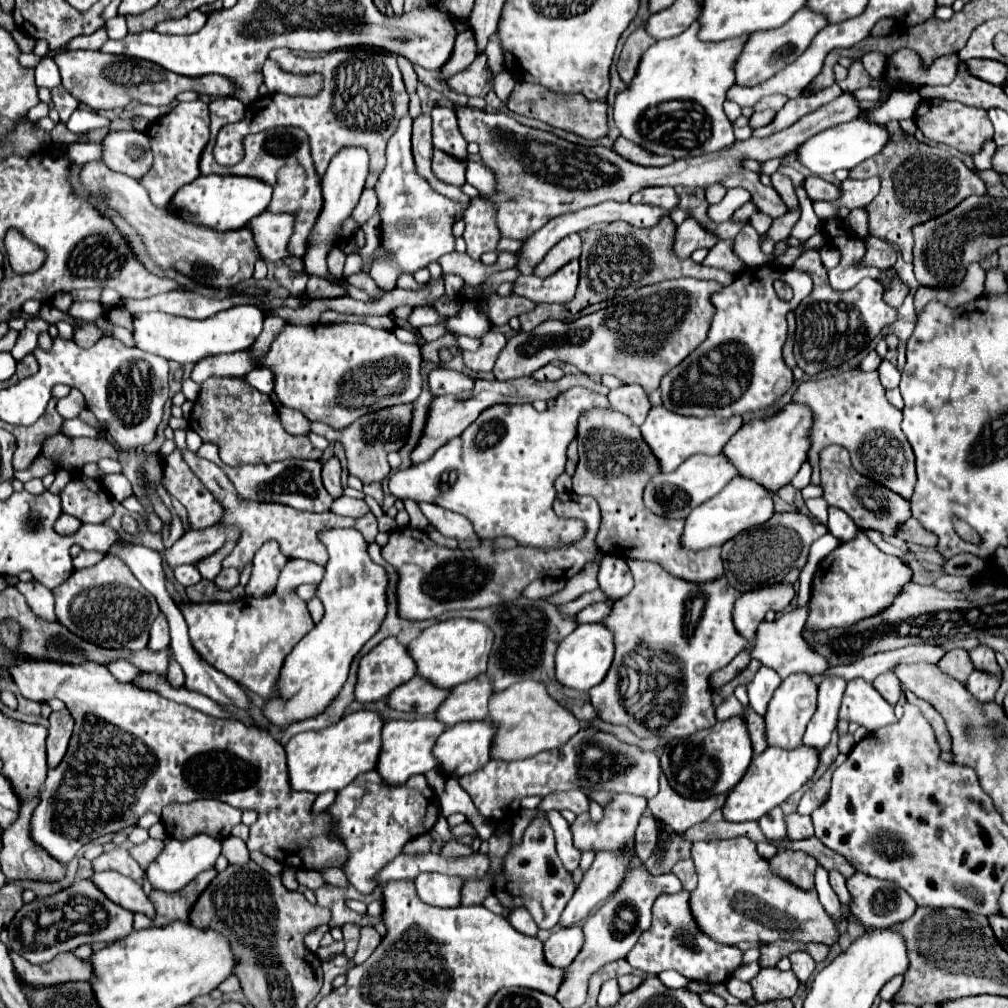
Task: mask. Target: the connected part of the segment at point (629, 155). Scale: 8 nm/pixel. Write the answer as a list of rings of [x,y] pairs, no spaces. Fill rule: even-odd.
[[[624,136],[616,138],[612,150],[616,150],[622,158],[626,158],[626,160],[630,160],[634,164],[640,164],[640,166],[664,166],[664,164],[672,162],[670,156],[656,156],[656,154],[652,154],[652,152],[640,148],[640,146],[636,146],[634,142],[626,140]]]

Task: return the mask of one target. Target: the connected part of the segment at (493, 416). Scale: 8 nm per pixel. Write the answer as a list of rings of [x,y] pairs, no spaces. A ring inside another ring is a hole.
[[[570,388],[566,392],[562,392],[558,398],[556,398],[556,404],[554,408],[548,408],[546,412],[536,412],[532,404],[516,404],[516,406],[490,406],[488,410],[484,410],[484,414],[480,414],[476,418],[476,422],[472,422],[472,426],[468,426],[464,430],[464,434],[460,434],[458,438],[452,438],[452,442],[446,442],[444,446],[440,446],[440,450],[436,450],[436,454],[426,460],[426,462],[420,462],[416,466],[410,466],[408,470],[396,470],[392,476],[390,476],[390,492],[400,498],[400,500],[414,500],[414,502],[430,502],[430,504],[438,504],[438,506],[444,506],[446,510],[454,510],[454,512],[460,512],[464,514],[466,518],[470,518],[470,522],[474,524],[476,532],[482,536],[482,538],[498,538],[498,536],[512,536],[516,540],[520,540],[520,546],[538,546],[538,548],[552,548],[552,546],[558,546],[560,542],[574,542],[578,540],[582,534],[584,534],[584,524],[582,522],[574,522],[574,520],[562,520],[554,514],[552,510],[552,502],[554,502],[554,496],[556,496],[556,490],[554,490],[554,480],[564,473],[567,463],[567,450],[570,440],[576,436],[576,428],[578,428],[578,418],[580,418],[580,412],[584,410],[590,410],[590,408],[598,408],[598,406],[604,406],[604,408],[610,408],[608,406],[608,400],[606,396],[600,396],[600,394],[594,394],[586,388]]]

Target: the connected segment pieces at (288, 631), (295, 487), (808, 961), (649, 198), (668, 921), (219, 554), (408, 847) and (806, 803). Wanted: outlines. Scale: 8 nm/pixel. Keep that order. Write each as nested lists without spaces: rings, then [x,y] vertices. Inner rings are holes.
[[[294,558],[284,566],[274,594],[264,598],[242,598],[236,602],[184,604],[170,580],[166,582],[166,588],[184,614],[192,646],[198,650],[198,654],[232,680],[244,684],[258,696],[268,698],[274,692],[274,684],[284,658],[314,626],[310,612],[306,610],[306,602],[296,598],[294,588],[305,583],[320,584],[324,572],[325,567],[316,562]]]
[[[202,444],[202,448],[198,450],[198,456],[218,464],[228,474],[228,478],[232,480],[232,484],[236,486],[236,490],[242,498],[260,500],[260,502],[280,502],[280,504],[288,504],[296,510],[308,510],[308,512],[326,512],[326,510],[330,510],[330,506],[334,502],[334,498],[322,486],[322,480],[320,480],[322,466],[318,460],[292,458],[292,460],[280,460],[280,462],[272,462],[272,464],[230,468],[220,460],[218,448],[214,444]]]
[[[792,952],[792,954],[790,954],[790,962],[792,962],[792,970],[794,970],[794,974],[800,978],[802,984],[810,978],[810,974],[812,974],[814,968],[816,968],[814,958],[808,956],[806,952]]]
[[[656,186],[656,188],[644,188],[644,190],[636,192],[636,194],[632,194],[630,202],[632,204],[648,202],[650,206],[660,206],[664,210],[672,210],[678,204],[678,198],[676,198],[674,188],[670,188],[670,186]]]
[[[660,894],[660,898],[656,898],[652,908],[654,918],[650,930],[646,930],[638,938],[636,946],[630,950],[626,960],[632,968],[652,972],[652,974],[664,970],[676,970],[686,978],[698,982],[708,982],[708,984],[726,982],[730,974],[738,968],[742,952],[736,946],[714,942],[712,938],[702,934],[690,914],[688,898],[690,898],[688,894]]]
[[[227,541],[216,553],[198,560],[196,568],[202,574],[202,578],[212,580],[222,570],[222,560],[231,553],[235,545],[233,541]]]
[[[424,834],[420,838],[414,838],[412,842],[404,844],[404,854],[424,854],[424,852],[432,852],[432,844],[436,840],[432,838],[432,834]]]
[[[838,754],[836,762],[824,772],[822,778],[818,778],[810,788],[808,792],[802,796],[800,804],[798,804],[798,814],[812,814],[812,810],[816,810],[816,806],[822,806],[828,798],[828,790],[830,790],[830,778],[832,778],[832,768],[836,768],[838,764],[842,764],[846,760],[844,754]]]

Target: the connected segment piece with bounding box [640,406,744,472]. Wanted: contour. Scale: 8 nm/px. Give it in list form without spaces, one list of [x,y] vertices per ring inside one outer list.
[[[664,406],[652,408],[648,412],[648,418],[640,426],[644,442],[648,442],[652,454],[658,458],[660,472],[672,472],[676,470],[688,456],[694,454],[720,454],[722,446],[736,434],[736,430],[742,426],[742,416],[722,418],[722,416],[708,416],[708,418],[694,418],[694,416],[680,416]]]

